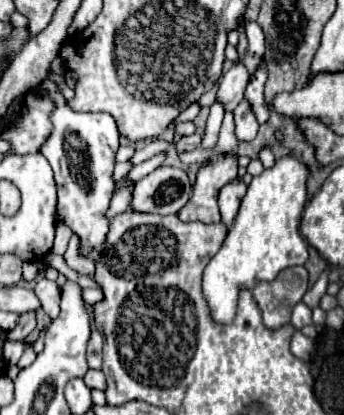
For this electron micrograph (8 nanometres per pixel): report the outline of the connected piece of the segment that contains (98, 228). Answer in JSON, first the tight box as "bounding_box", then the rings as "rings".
{"bounding_box":[38,79,120,255],"rings":[[[44,79],[38,87],[38,93],[54,97],[56,101],[56,109],[52,113],[52,123],[54,123],[54,131],[48,137],[48,141],[42,145],[40,153],[48,159],[48,163],[54,169],[54,179],[58,185],[58,215],[60,221],[64,225],[68,225],[74,235],[80,237],[80,243],[84,245],[96,245],[96,255],[100,255],[100,251],[106,245],[106,235],[108,235],[108,217],[106,211],[110,207],[110,199],[116,191],[116,181],[112,179],[112,171],[116,165],[116,151],[120,147],[120,135],[118,135],[118,127],[116,121],[110,113],[76,113],[66,105],[66,99],[60,95],[58,87],[54,81]]]}

